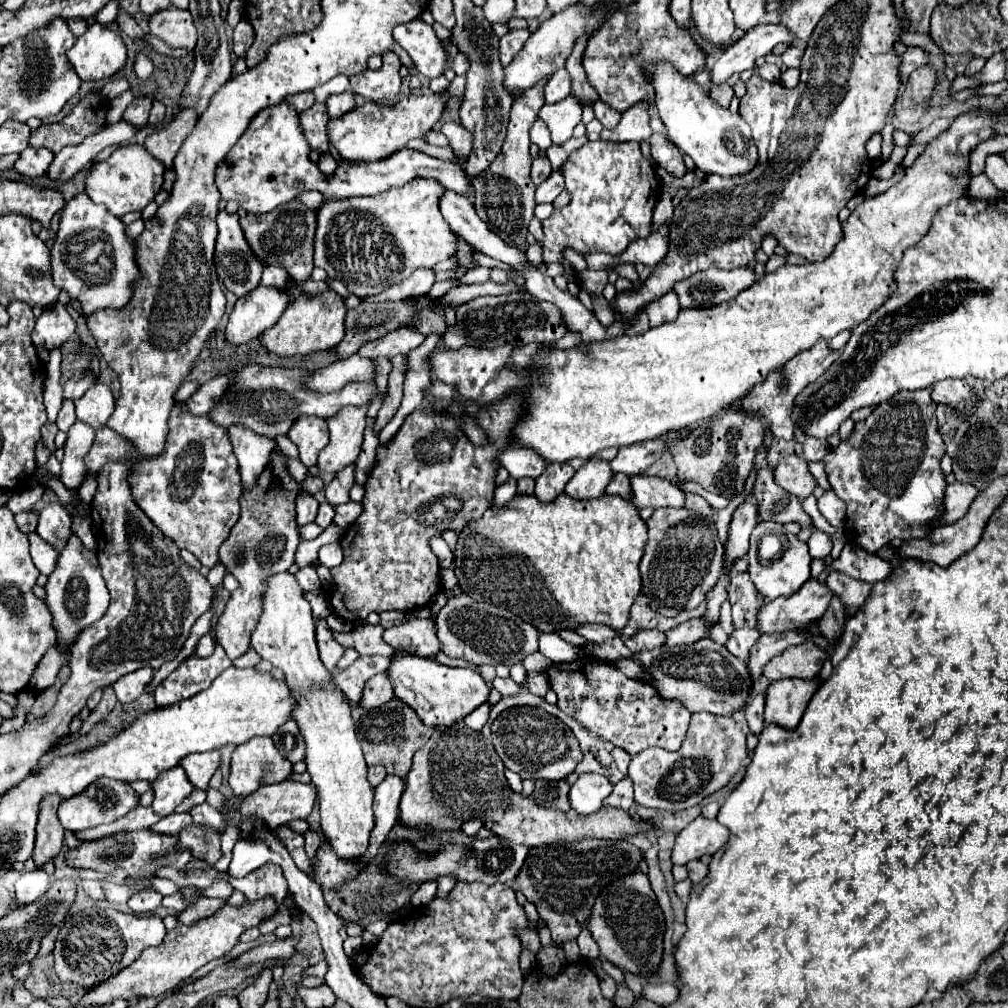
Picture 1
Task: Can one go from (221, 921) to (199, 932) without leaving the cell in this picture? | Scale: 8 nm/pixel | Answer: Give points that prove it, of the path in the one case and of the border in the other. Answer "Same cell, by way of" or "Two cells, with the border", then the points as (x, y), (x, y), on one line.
Same cell, by way of (210, 926)

